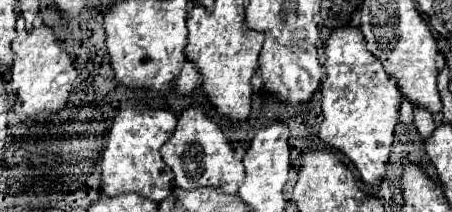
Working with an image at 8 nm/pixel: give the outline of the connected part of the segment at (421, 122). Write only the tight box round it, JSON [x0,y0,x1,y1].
[413,106,435,140]

